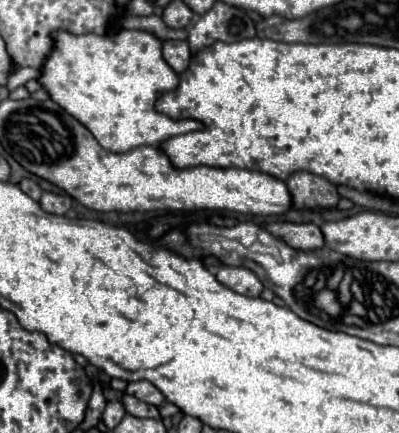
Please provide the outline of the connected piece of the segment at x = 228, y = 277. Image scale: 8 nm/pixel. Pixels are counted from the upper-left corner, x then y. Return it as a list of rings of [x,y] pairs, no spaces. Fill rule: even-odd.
[[[220,266],[216,272],[216,278],[228,286],[230,290],[244,294],[244,296],[260,296],[262,292],[262,282],[254,272],[248,268],[232,268],[232,266]]]

